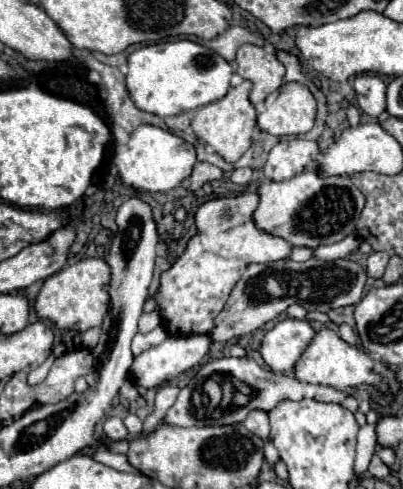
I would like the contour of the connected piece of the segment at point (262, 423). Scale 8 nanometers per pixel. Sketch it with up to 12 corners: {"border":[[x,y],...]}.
{"border":[[253,409],[243,425],[261,437],[269,435],[269,419],[261,409]]}

